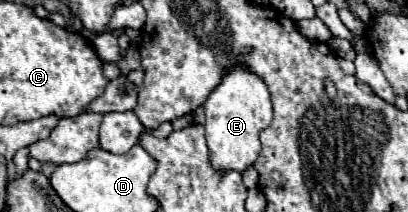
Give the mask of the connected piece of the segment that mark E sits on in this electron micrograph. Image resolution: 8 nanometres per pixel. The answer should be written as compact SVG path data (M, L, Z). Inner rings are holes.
M234 63L224 71L220 85L208 95L204 109L206 109L206 141L214 169L218 171L236 169L242 173L256 161L260 153L258 133L272 123L272 101L266 83L244 63Z

